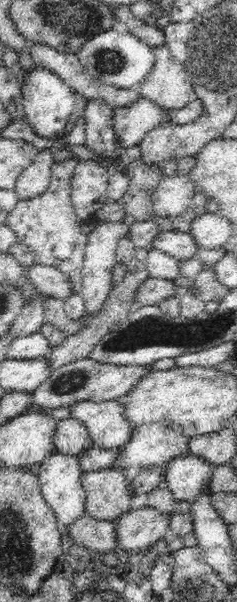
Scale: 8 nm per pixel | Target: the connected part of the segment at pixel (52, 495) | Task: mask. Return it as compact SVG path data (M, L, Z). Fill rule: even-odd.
M55 453L45 457L34 469L41 483L41 494L47 506L56 514L56 521L61 529L85 514L86 494L80 481L82 470L75 455Z

